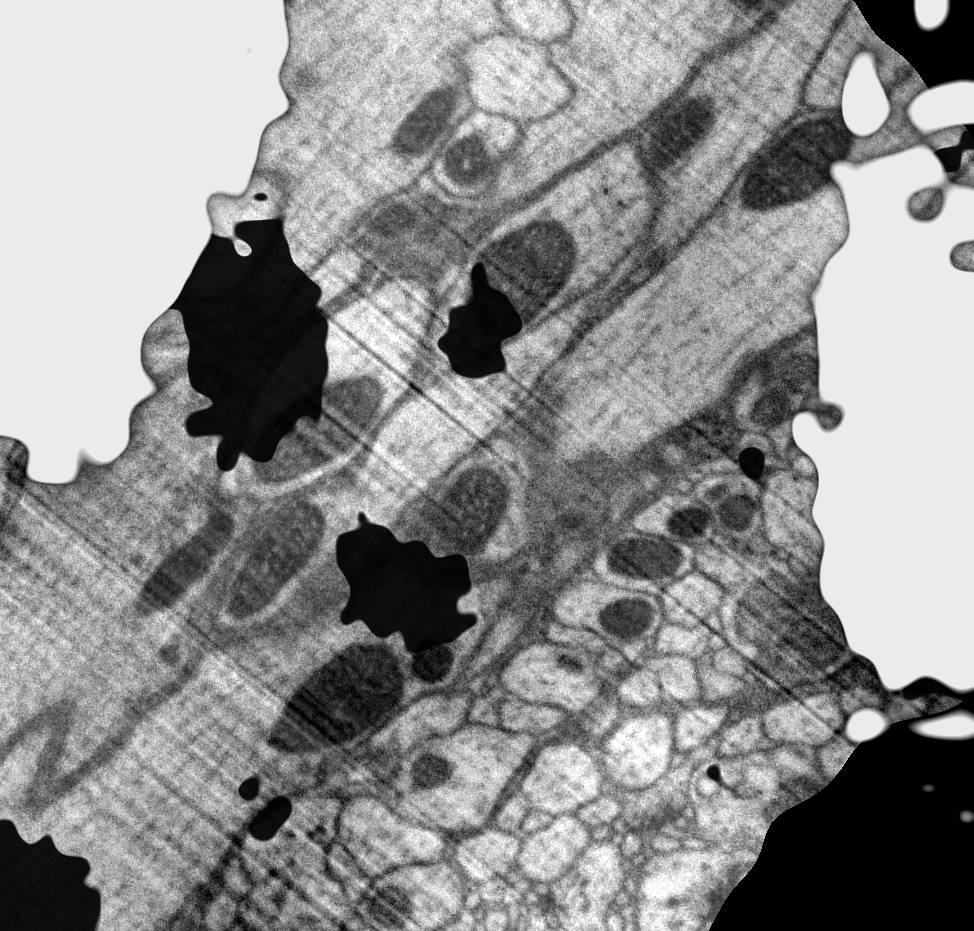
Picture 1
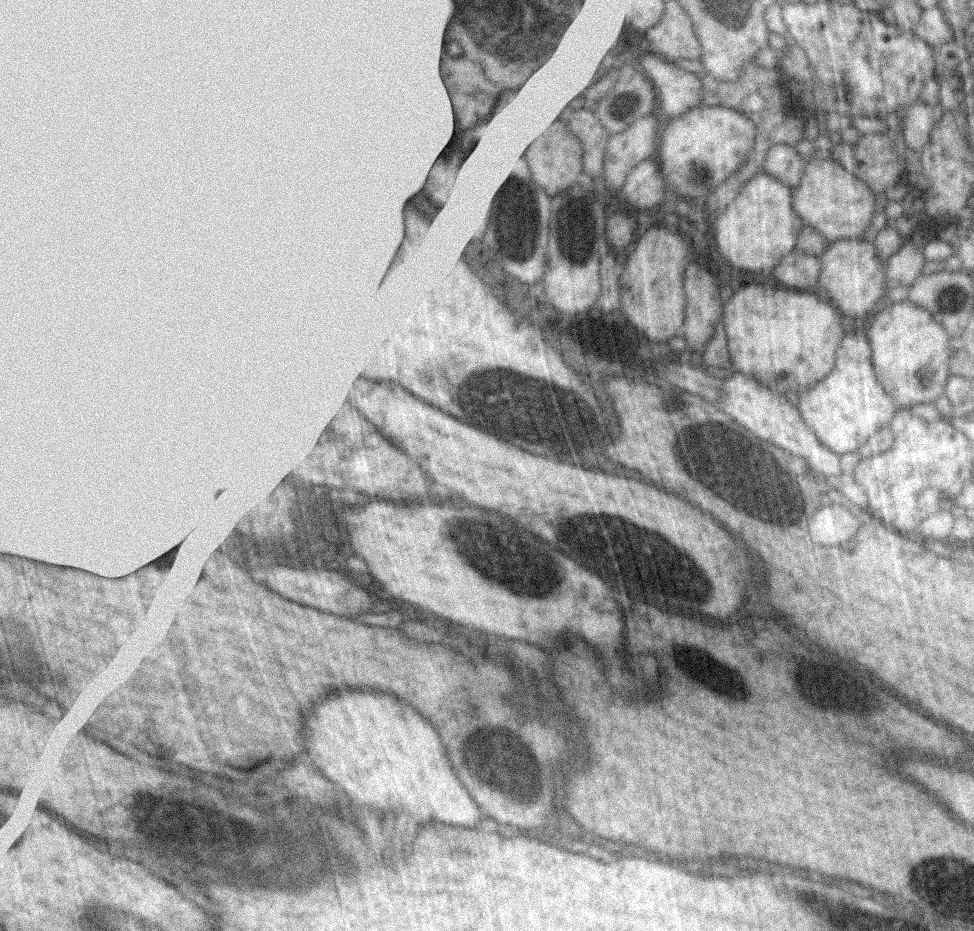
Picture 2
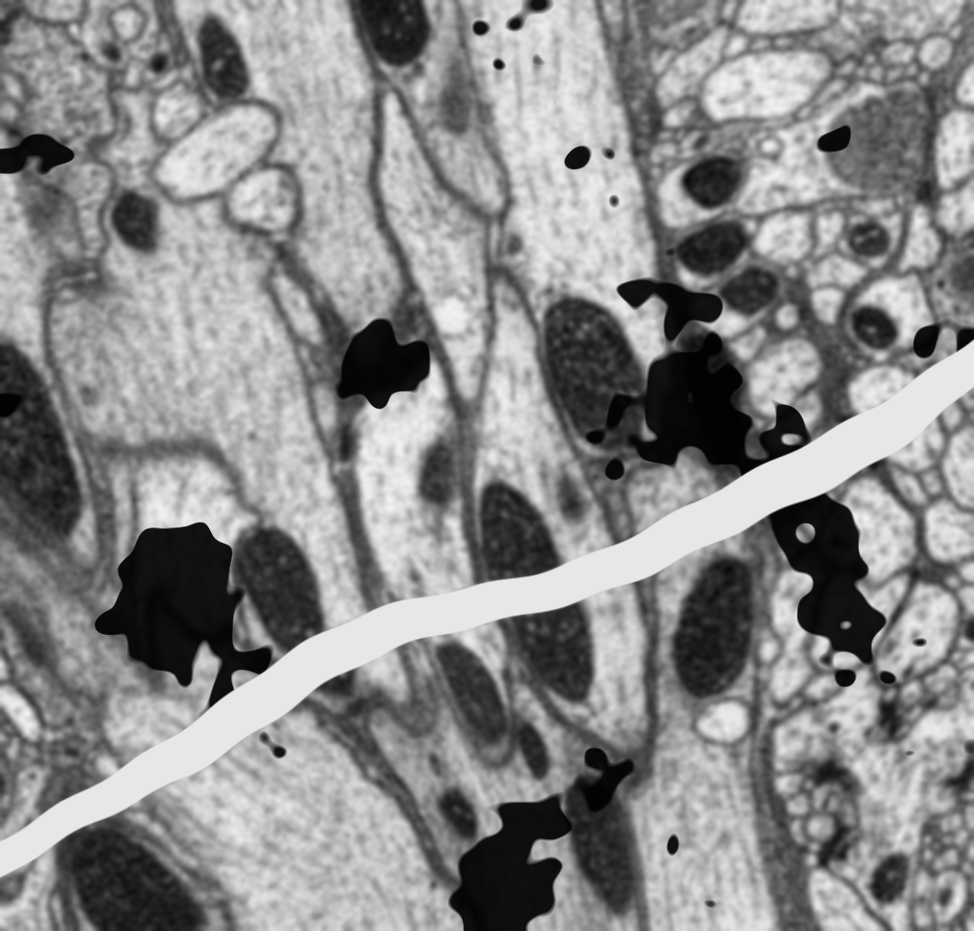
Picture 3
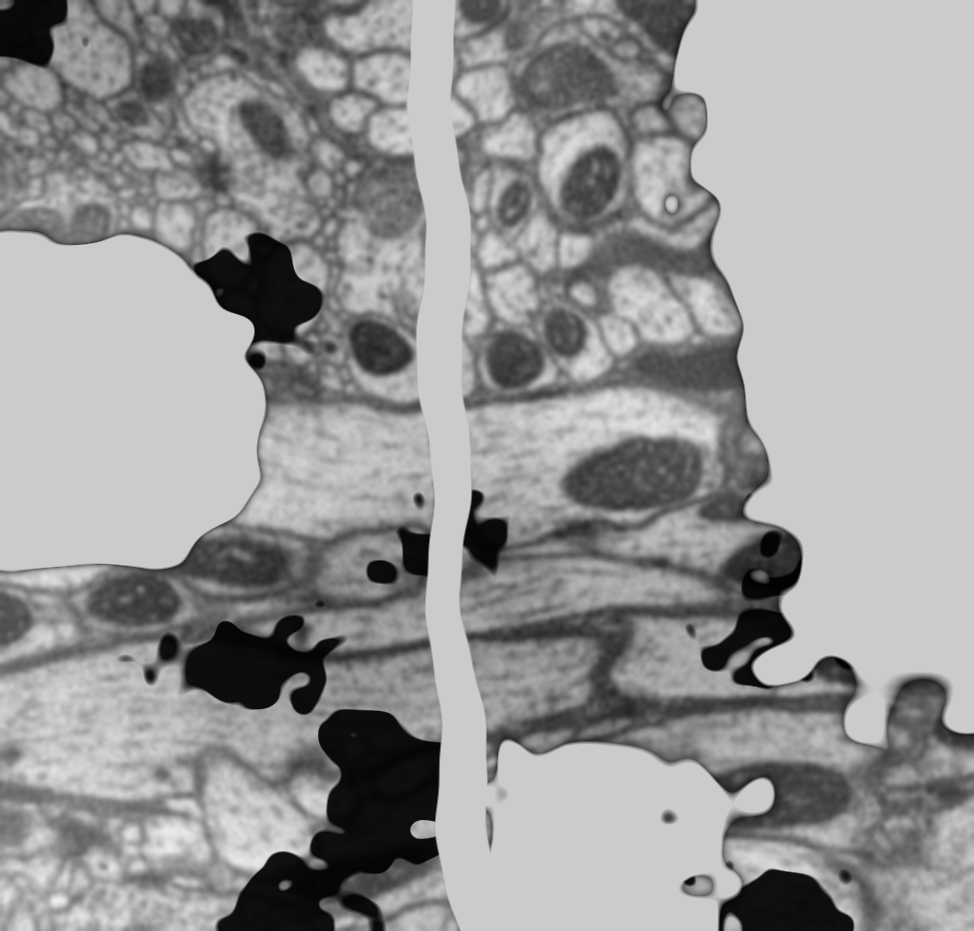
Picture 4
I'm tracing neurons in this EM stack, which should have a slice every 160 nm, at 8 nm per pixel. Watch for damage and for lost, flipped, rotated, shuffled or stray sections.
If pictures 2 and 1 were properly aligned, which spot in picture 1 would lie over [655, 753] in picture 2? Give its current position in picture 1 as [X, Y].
[90, 530]

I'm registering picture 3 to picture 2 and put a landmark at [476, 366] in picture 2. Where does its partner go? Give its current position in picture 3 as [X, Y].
[587, 293]

